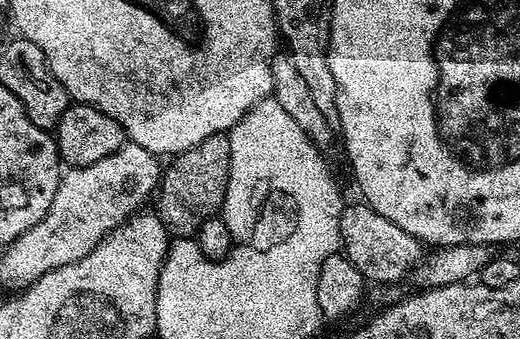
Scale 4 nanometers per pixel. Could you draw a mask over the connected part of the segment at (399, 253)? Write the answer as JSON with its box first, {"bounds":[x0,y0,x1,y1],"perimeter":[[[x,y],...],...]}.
{"bounds":[341,202,425,284],"perimeter":[[[365,202],[348,203],[341,214],[341,252],[357,266],[364,281],[375,284],[395,284],[402,276],[412,275],[413,269],[424,259],[425,248],[413,234],[405,234],[401,226],[389,222]]]}

